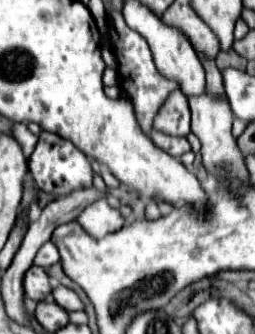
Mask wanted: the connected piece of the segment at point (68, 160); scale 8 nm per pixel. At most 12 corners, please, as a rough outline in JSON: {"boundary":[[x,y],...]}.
{"boundary":[[40,133],[28,159],[36,185],[64,195],[92,185],[88,157],[56,133]]}

